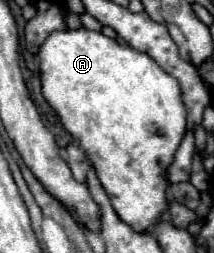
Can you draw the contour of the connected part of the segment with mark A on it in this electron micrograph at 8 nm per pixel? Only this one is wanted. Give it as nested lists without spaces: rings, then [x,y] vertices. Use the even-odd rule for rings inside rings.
[[[65,28],[51,32],[41,44],[37,58],[41,92],[45,100],[61,118],[63,128],[87,152],[115,212],[133,230],[151,230],[167,208],[165,170],[177,152],[187,126],[181,86],[173,76],[165,74],[149,56],[145,56],[145,52],[137,52],[131,46],[119,44],[109,36],[87,28]]]

